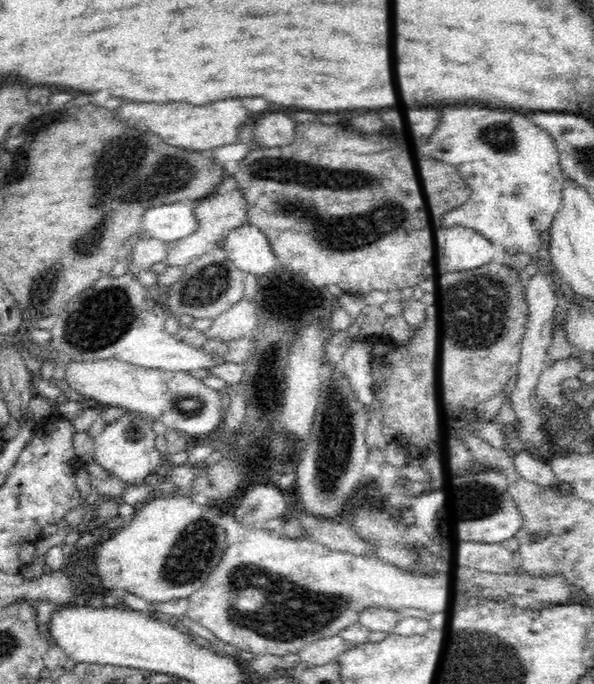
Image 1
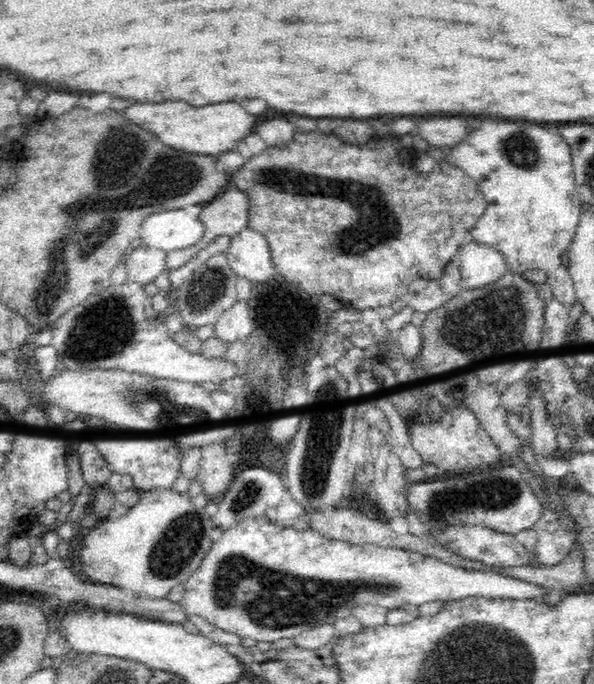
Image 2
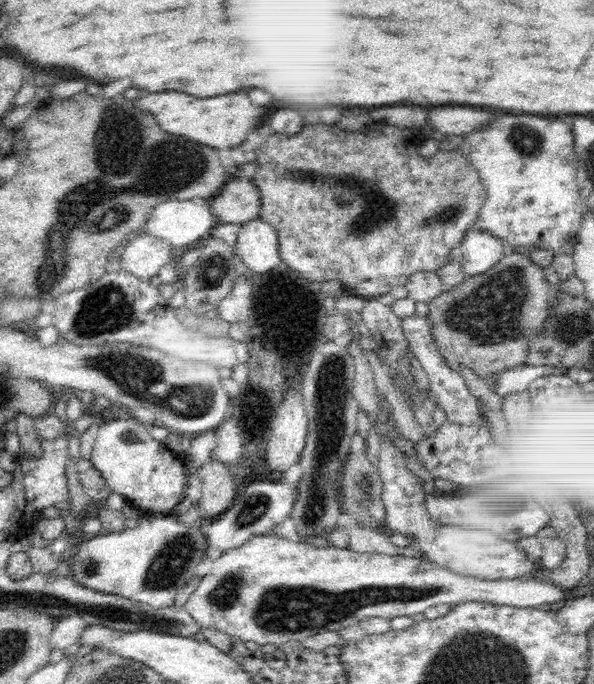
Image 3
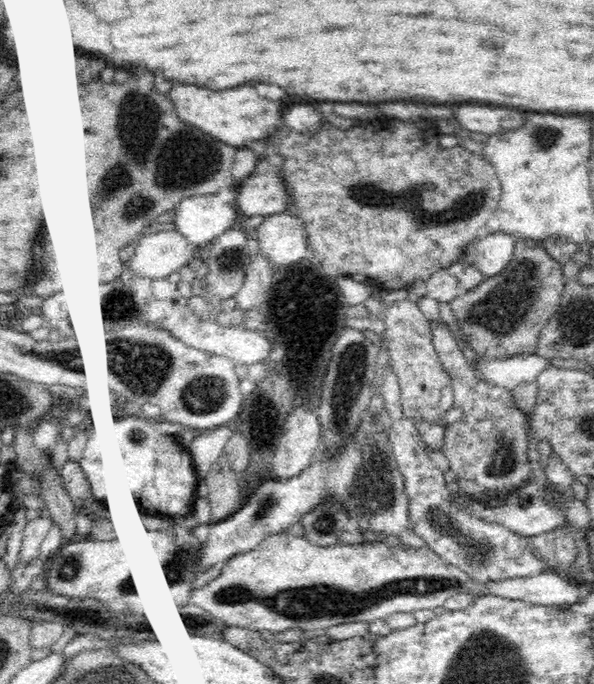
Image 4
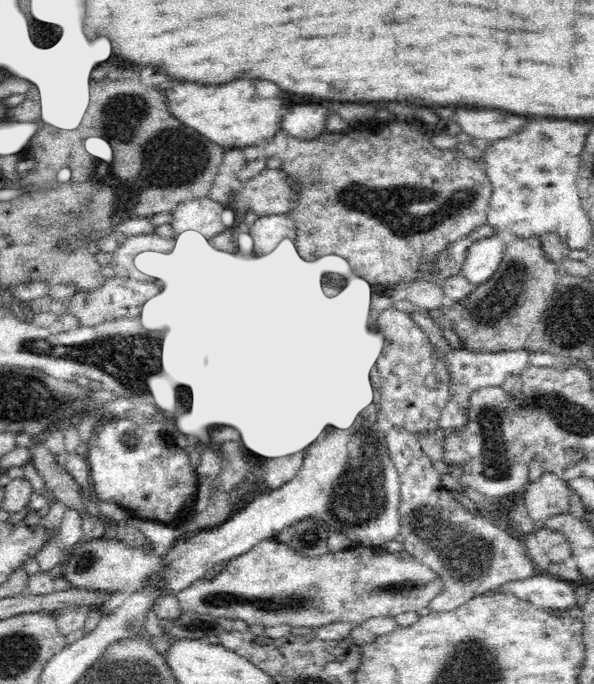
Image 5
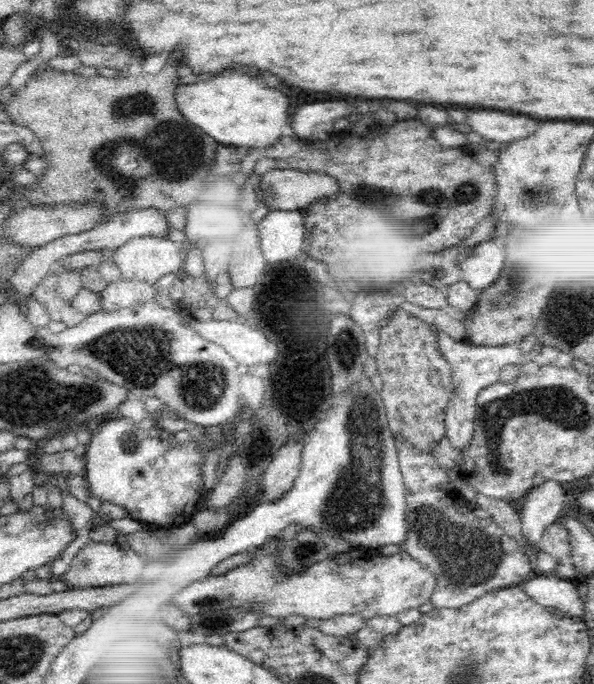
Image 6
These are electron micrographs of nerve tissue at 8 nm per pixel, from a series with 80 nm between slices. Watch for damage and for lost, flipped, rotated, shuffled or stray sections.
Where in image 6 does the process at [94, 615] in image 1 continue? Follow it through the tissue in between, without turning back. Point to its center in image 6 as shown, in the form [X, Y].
[233, 683]

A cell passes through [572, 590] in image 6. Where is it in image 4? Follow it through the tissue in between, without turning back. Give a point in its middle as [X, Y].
[289, 583]

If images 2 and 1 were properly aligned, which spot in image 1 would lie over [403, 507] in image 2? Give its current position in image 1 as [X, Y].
[421, 517]

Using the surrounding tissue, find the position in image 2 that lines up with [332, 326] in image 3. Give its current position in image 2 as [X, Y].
[333, 339]

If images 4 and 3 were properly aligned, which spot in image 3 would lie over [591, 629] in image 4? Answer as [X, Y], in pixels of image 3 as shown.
[582, 631]

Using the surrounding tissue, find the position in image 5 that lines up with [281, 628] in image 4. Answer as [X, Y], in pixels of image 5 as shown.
[266, 632]

